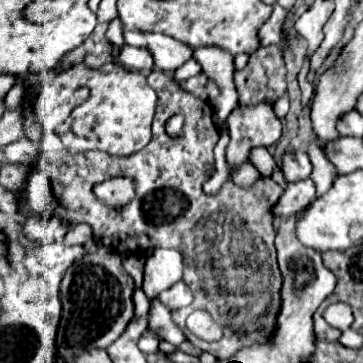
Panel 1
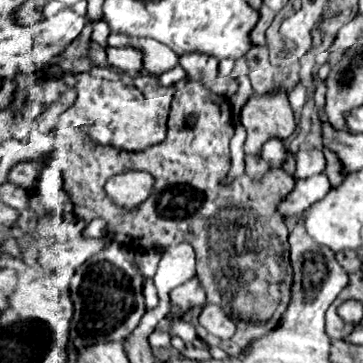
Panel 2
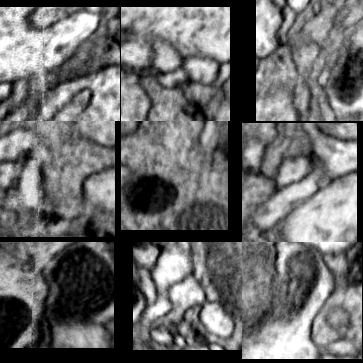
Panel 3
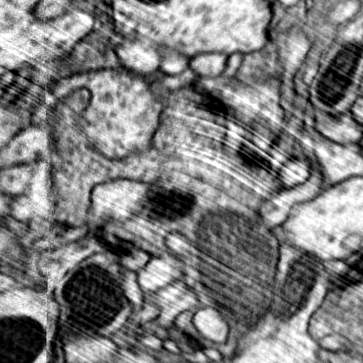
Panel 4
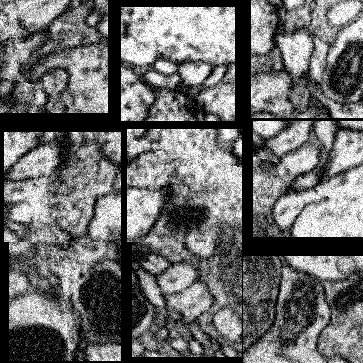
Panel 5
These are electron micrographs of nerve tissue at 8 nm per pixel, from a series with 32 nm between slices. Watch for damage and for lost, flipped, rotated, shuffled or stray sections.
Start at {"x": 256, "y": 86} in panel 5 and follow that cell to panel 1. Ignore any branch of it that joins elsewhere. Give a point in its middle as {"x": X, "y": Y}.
{"x": 249, "y": 126}

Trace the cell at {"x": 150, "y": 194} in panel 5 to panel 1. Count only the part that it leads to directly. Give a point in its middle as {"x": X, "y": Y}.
{"x": 118, "y": 192}

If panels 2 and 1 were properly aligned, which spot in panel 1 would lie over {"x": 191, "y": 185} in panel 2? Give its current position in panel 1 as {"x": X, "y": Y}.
{"x": 178, "y": 189}

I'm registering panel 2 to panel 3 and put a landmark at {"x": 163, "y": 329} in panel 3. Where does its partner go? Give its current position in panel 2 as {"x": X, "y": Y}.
{"x": 161, "y": 332}

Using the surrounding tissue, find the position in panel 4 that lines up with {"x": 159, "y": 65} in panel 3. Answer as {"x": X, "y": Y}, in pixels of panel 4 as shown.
{"x": 165, "y": 68}

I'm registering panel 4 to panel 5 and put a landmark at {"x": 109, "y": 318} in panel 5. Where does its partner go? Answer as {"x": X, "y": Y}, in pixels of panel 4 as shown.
{"x": 86, "y": 309}

